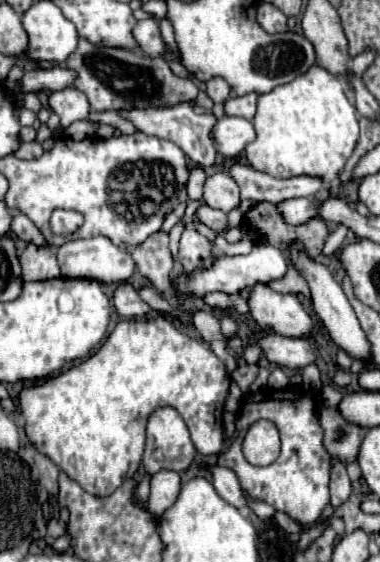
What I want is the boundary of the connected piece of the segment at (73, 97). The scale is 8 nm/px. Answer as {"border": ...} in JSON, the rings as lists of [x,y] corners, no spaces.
{"border":[[[73,86],[51,92],[49,98],[47,98],[47,104],[61,120],[61,124],[59,124],[59,128],[55,132],[57,138],[67,130],[69,124],[73,124],[75,120],[85,120],[89,116],[87,96],[83,96],[83,92],[79,92]]]}

